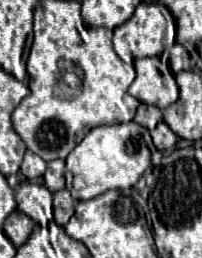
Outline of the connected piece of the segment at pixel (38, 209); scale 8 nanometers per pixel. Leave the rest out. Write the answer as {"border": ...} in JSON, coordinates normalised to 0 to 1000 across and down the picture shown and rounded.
{"border":[[[119,709],[79,733],[79,787],[109,826],[193,872],[238,872],[262,837],[262,752],[218,717]]]}

